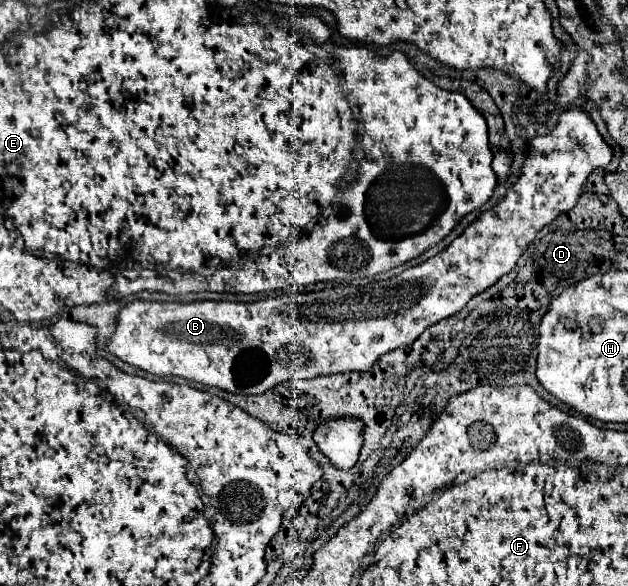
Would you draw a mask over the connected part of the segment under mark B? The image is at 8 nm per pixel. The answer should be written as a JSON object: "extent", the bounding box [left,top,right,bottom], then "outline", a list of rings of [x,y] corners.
{"extent":[108,107,612,395],"outline":[[[576,107],[572,111],[564,111],[552,133],[534,137],[530,141],[522,175],[516,185],[508,189],[506,197],[492,209],[484,211],[478,221],[474,221],[436,257],[410,267],[392,279],[366,287],[340,285],[312,293],[268,297],[256,303],[134,301],[120,311],[114,337],[108,343],[108,351],[146,373],[158,377],[178,375],[240,395],[260,395],[288,379],[298,381],[332,373],[368,371],[378,357],[398,347],[412,345],[426,331],[426,327],[462,311],[474,295],[486,291],[502,275],[510,273],[524,249],[530,245],[530,241],[534,241],[536,233],[552,219],[556,219],[558,213],[572,209],[588,175],[598,167],[606,167],[612,157],[612,147],[602,139],[594,121],[582,109]]]}

